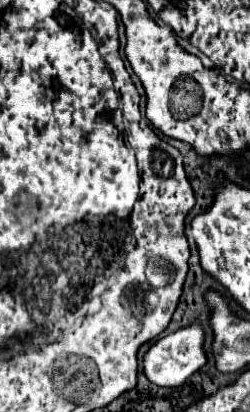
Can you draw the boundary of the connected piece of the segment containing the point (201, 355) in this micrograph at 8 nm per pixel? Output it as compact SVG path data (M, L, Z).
M196 319L192 325L178 329L176 333L170 333L162 339L158 339L144 355L144 373L146 377L160 387L180 387L186 379L190 379L200 367L204 367L208 361L204 351L204 329L200 319Z

